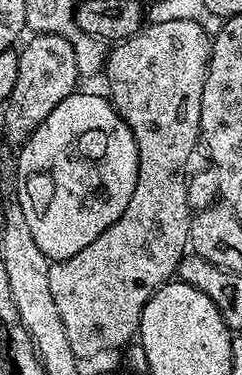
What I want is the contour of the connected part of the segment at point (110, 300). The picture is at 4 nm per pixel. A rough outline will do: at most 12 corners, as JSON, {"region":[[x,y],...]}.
{"region":[[148,24],[105,66],[139,148],[121,219],[49,271],[79,359],[176,276],[212,38]]}

